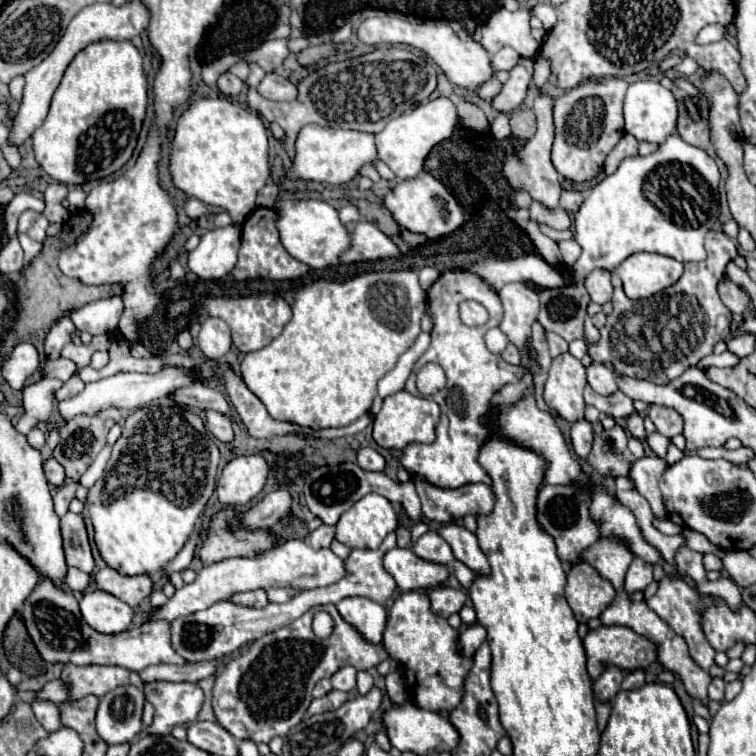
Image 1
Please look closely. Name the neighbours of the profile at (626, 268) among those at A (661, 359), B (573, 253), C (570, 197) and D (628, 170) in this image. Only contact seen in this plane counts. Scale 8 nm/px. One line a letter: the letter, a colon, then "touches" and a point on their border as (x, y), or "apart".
A: touches (652, 294)
B: apart
C: apart
D: touches (649, 252)

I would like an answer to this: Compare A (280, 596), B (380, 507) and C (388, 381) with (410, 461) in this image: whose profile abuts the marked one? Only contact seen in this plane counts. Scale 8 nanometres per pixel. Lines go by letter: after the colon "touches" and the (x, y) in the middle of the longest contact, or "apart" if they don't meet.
A: apart
B: apart
C: touches (417, 360)

